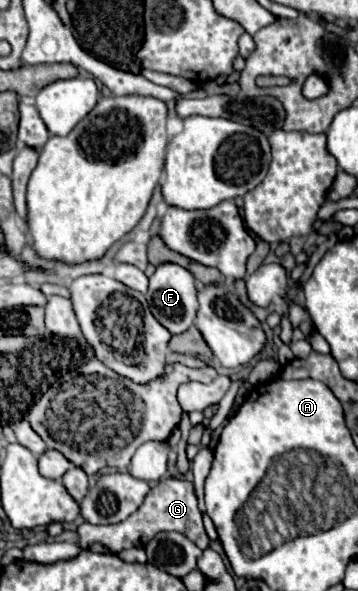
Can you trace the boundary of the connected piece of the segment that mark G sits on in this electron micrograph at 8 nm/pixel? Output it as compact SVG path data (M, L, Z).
M168 478L168 480L160 480L146 496L144 504L126 520L122 520L120 524L110 524L110 526L94 526L84 522L78 528L78 544L82 548L88 548L94 542L104 544L110 552L120 552L126 548L142 548L152 536L156 536L158 532L180 532L184 536L188 536L200 550L208 548L208 534L204 532L202 526L202 514L198 508L198 498L194 494L194 486L190 482L186 482L184 478Z

